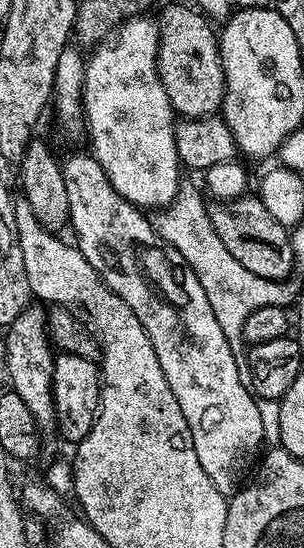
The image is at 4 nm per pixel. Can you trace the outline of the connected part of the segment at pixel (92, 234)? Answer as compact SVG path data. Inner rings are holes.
M91 153L65 157L62 169L70 230L76 233L75 245L80 247L82 256L86 256L90 268L98 272L100 279L118 297L126 300L130 312L138 316L138 324L142 324L146 336L150 336L150 344L154 344L154 352L158 352L158 364L162 364L162 372L166 375L166 384L170 384L170 392L174 392L178 408L182 408L182 416L186 416L186 424L194 440L194 452L198 452L198 461L202 463L206 476L210 476L210 484L214 484L214 488L225 496L235 494L249 477L261 453L260 446L265 445L262 412L258 412L258 401L242 373L241 363L240 366L236 363L239 362L238 356L230 348L230 340L226 340L226 332L222 332L210 308L210 300L206 300L202 280L198 280L194 268L186 264L182 252L175 250L157 232L153 219L116 191L102 164Z

